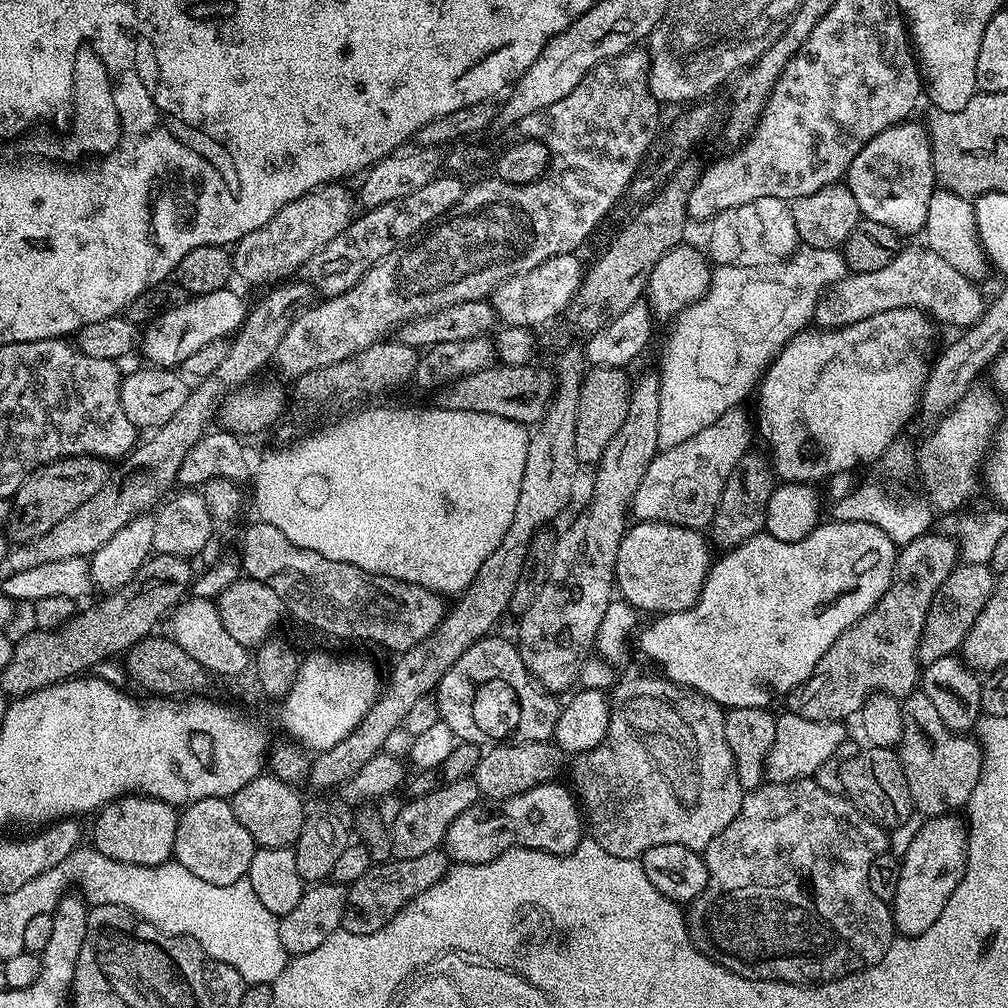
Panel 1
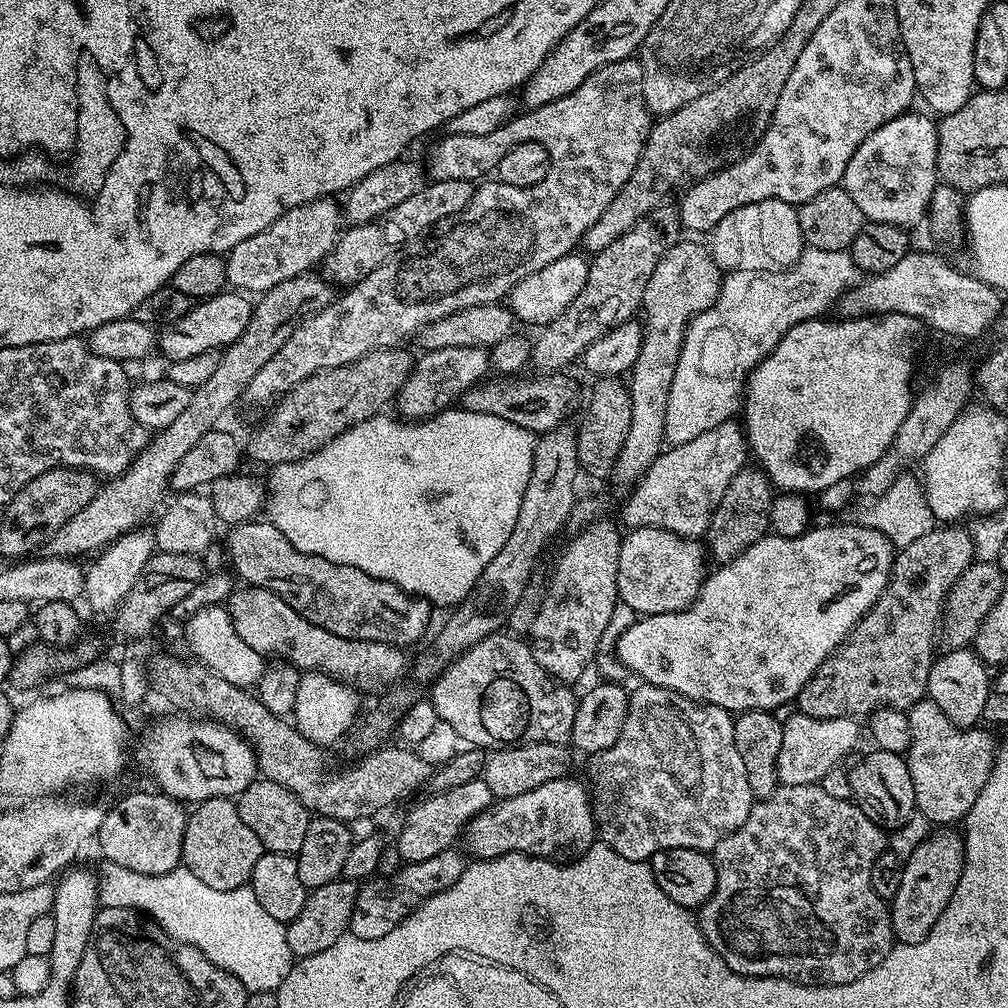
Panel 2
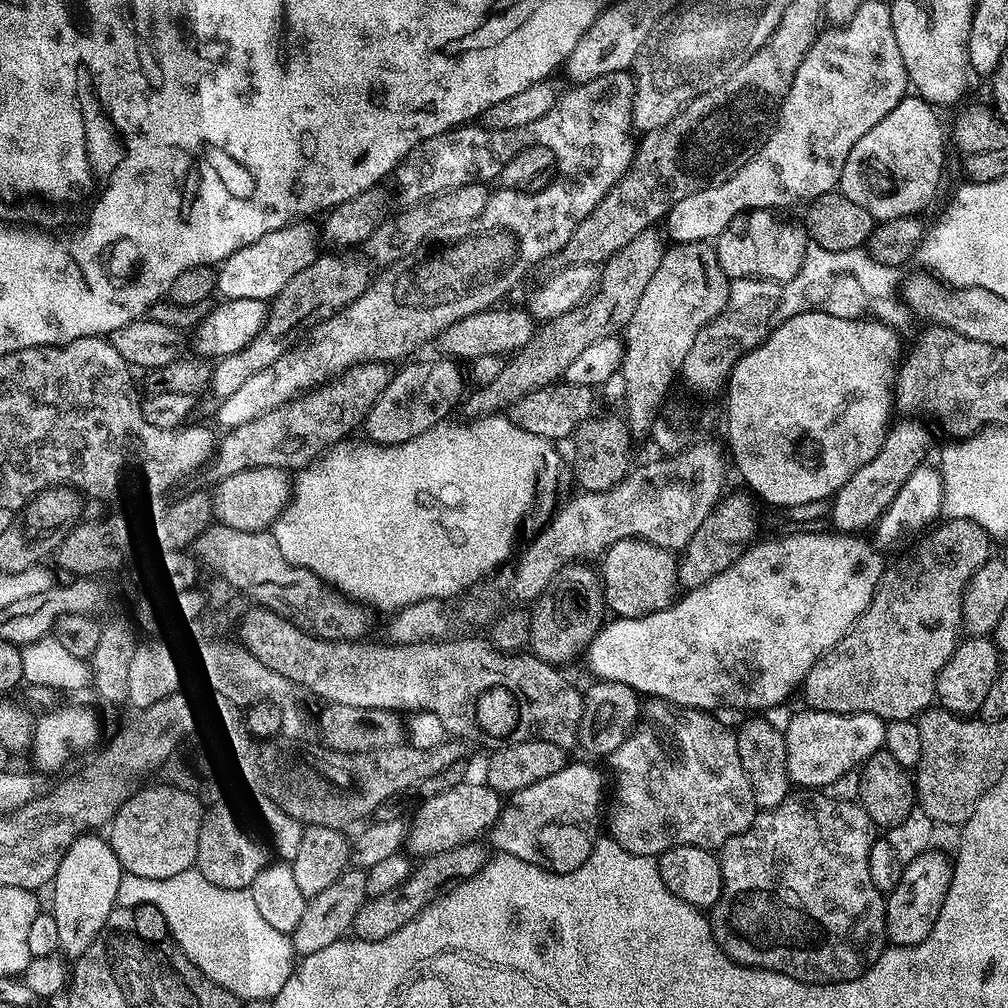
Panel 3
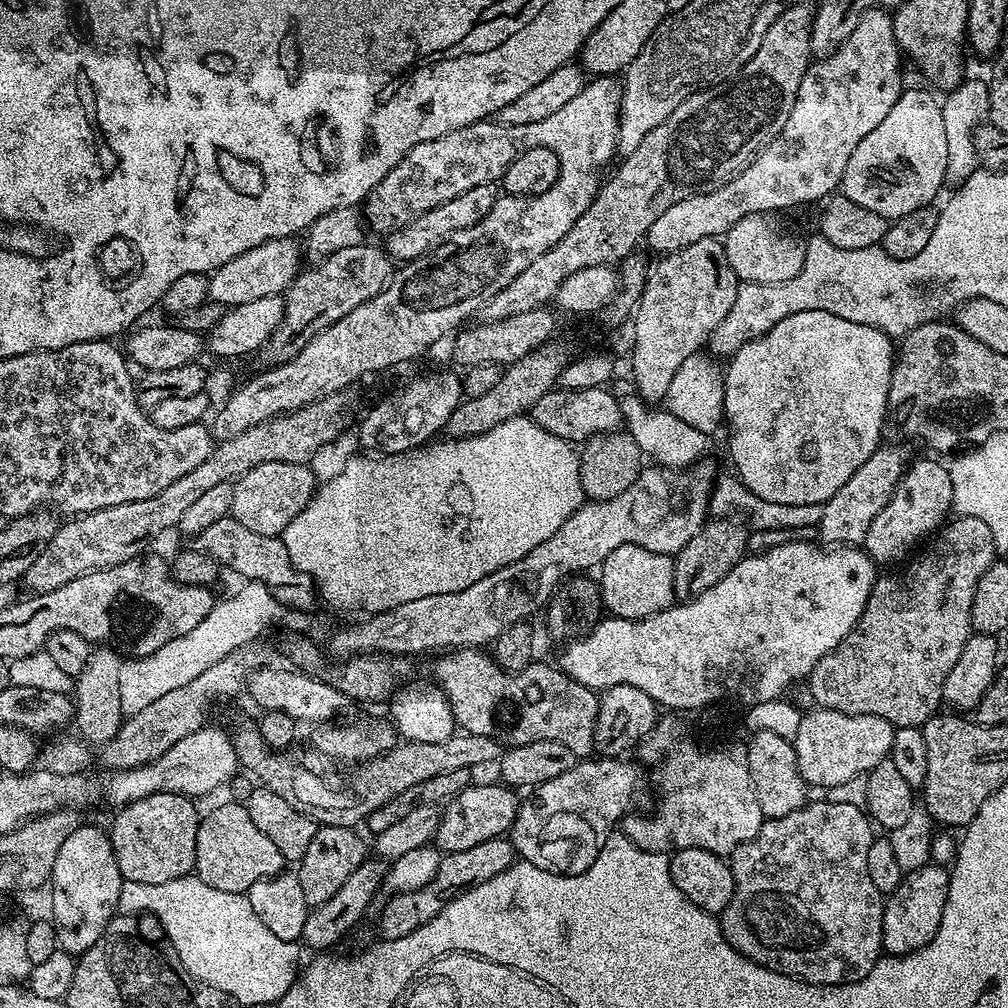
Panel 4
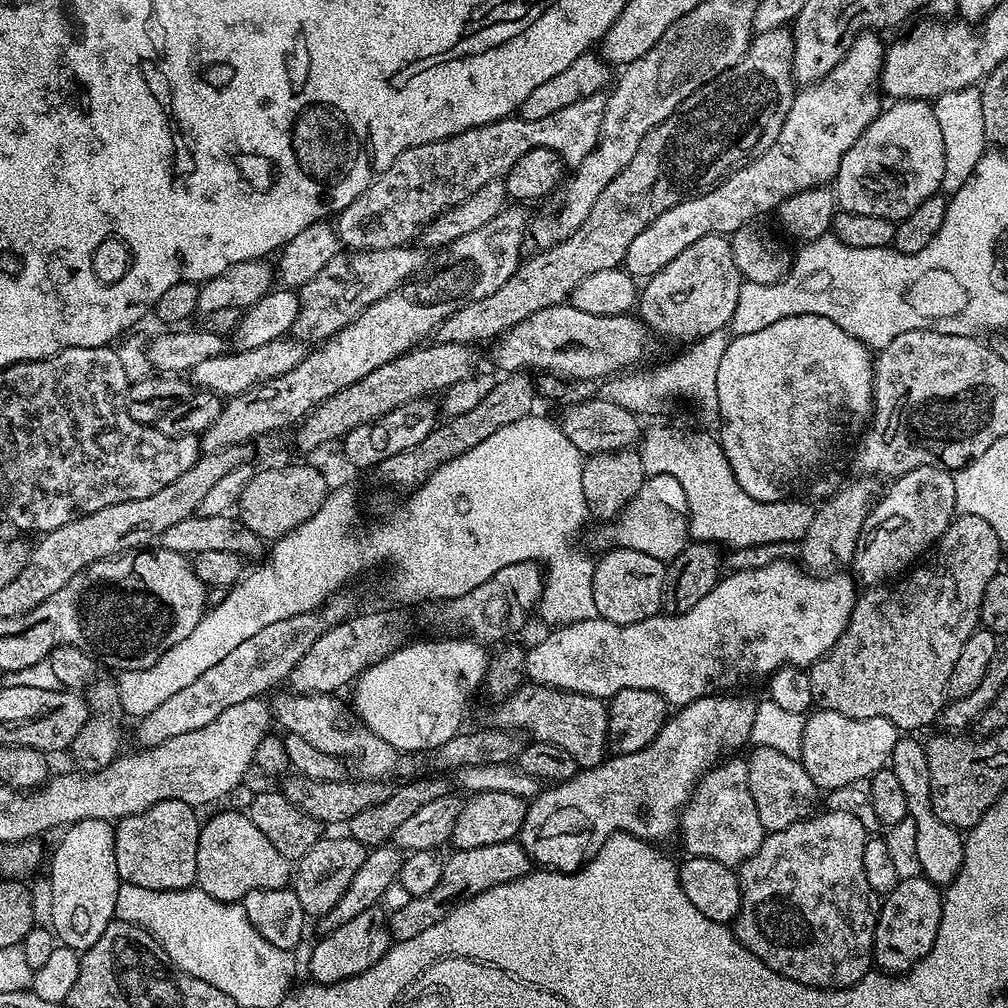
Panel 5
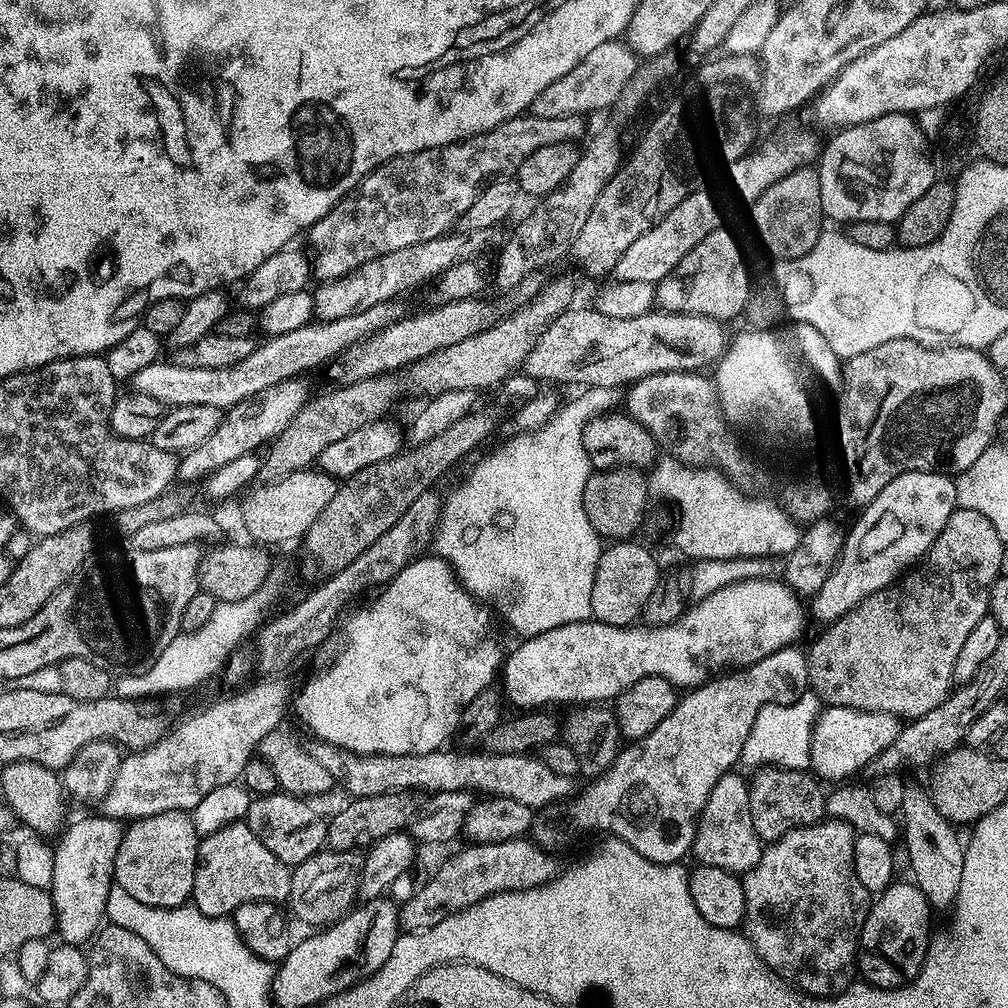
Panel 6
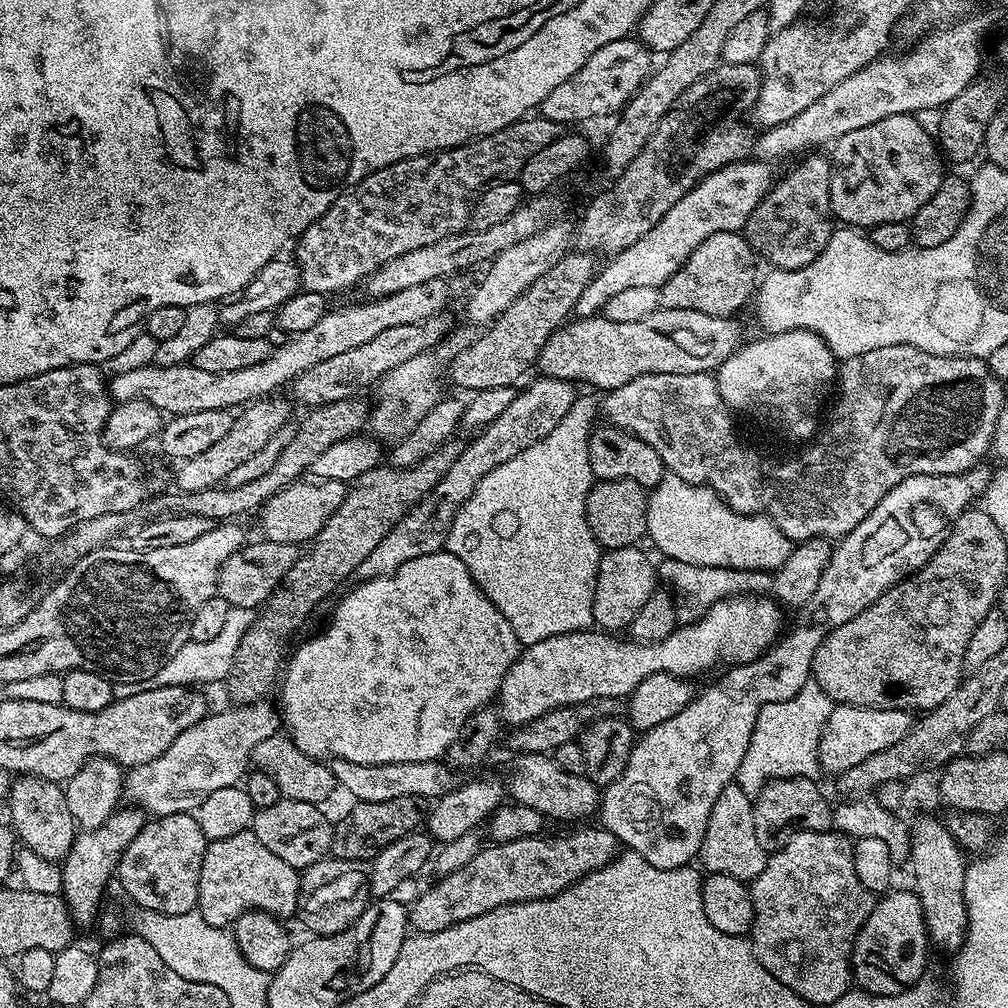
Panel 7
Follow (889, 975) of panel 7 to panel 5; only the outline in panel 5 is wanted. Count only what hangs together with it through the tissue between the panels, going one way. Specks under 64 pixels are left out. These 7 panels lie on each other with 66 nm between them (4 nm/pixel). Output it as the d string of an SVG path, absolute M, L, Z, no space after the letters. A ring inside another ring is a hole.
M919 874L901 879L892 892L883 897L876 914L872 958L879 971L889 974L908 972L934 946L944 909L941 889Z

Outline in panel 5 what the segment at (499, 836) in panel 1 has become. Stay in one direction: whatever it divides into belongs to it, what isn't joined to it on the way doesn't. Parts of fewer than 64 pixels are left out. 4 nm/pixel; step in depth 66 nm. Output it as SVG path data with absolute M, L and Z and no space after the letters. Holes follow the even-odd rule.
M740 694L703 696L694 702L677 707L669 715L660 733L642 750L634 754L609 755L598 766L582 768L569 780L562 780L545 787L531 797L518 843L523 846L533 865L544 870L571 874L579 872L596 857L598 850L616 832L628 832L640 840L660 842L677 835L680 813L692 798L696 783L711 768L721 763L735 748L750 741L750 726L754 726L757 701Z

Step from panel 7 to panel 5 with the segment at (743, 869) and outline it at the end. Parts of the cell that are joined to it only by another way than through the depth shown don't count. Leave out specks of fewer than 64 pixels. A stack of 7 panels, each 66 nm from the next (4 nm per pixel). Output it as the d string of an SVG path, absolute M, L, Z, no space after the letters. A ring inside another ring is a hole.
M736 758L725 759L711 768L696 783L691 800L680 813L678 840L684 843L688 856L701 856L729 866L739 866L753 856L758 846L762 846L766 833L762 822L758 822L758 809L750 794L748 761L732 759Z

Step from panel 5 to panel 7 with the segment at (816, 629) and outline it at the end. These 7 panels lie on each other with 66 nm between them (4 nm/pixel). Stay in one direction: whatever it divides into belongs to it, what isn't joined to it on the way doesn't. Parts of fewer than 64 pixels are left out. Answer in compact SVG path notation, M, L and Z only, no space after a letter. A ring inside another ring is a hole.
M738 595L718 601L704 616L692 623L681 623L658 642L619 640L619 635L604 630L571 632L534 642L521 651L502 678L498 693L499 719L505 725L519 726L546 714L551 708L585 704L588 700L627 698L642 678L659 672L697 678L715 664L749 664L777 642L781 635L780 611L781 605L767 595L755 598Z

